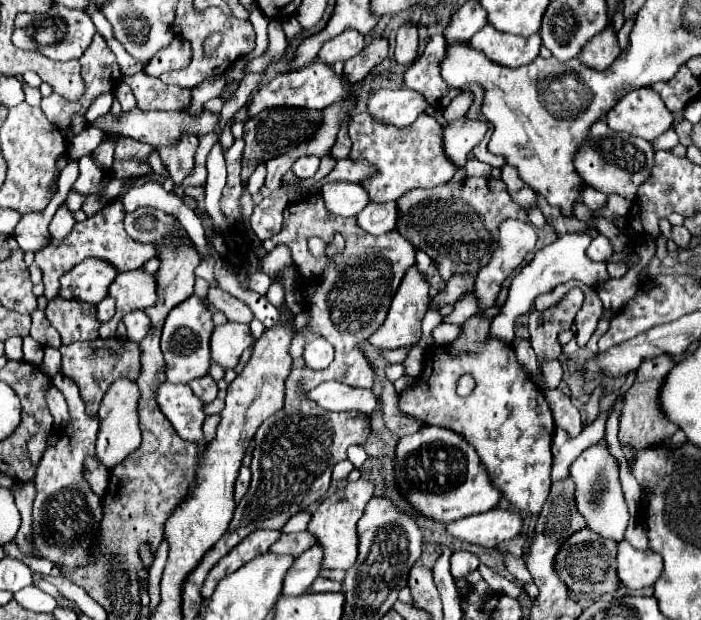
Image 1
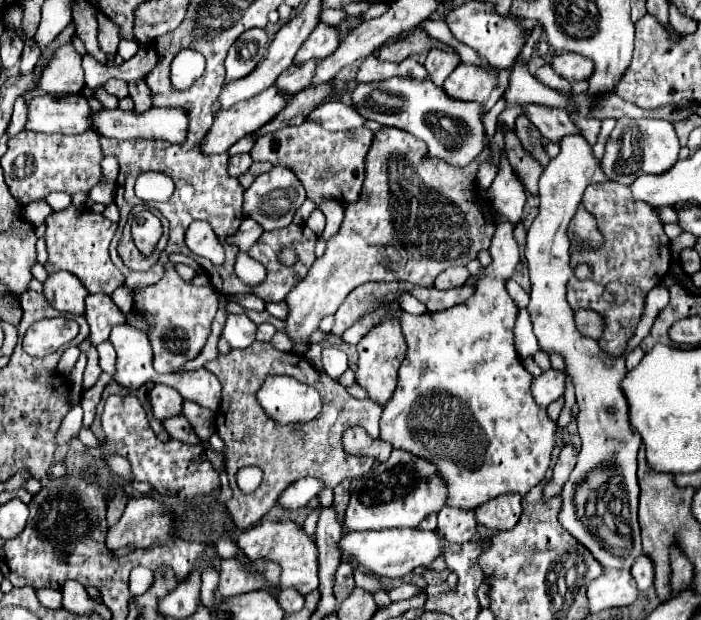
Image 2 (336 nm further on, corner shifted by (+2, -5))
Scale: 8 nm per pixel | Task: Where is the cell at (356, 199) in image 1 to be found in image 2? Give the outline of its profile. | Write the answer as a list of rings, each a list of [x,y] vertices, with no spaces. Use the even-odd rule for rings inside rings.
[[[314,209],[314,211],[312,211],[312,215],[310,215],[310,217],[308,217],[308,221],[306,221],[306,225],[308,225],[316,235],[320,235],[320,233],[322,233],[324,223],[326,223],[326,219],[324,219],[324,213],[322,213],[320,209]]]

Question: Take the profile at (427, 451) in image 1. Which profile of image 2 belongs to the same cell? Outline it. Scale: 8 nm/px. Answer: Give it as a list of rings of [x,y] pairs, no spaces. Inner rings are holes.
[[[392,451],[386,463],[376,463],[366,475],[354,479],[350,503],[344,511],[344,525],[350,531],[416,527],[430,513],[446,505],[446,485],[436,475],[436,467],[412,453]]]

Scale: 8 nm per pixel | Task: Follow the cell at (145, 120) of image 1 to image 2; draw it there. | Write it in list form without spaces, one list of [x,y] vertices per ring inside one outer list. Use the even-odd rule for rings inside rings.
[[[42,95],[30,97],[26,101],[28,115],[26,115],[26,131],[40,131],[40,133],[62,133],[62,135],[76,135],[84,133],[82,129],[90,129],[90,107],[84,97],[72,95]]]

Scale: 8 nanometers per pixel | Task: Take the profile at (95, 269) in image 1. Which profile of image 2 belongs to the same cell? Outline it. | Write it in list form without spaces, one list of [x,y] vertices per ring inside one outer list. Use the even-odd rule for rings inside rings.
[[[56,271],[44,281],[44,297],[58,311],[82,315],[86,295],[86,287],[68,271]]]

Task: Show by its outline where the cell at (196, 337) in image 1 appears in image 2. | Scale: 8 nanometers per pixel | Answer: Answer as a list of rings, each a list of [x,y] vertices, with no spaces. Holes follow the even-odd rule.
[[[166,269],[156,285],[134,291],[134,307],[148,323],[148,337],[154,349],[154,369],[158,373],[172,373],[202,351],[210,335],[210,323],[218,311],[218,291],[212,285],[194,287],[174,269]]]

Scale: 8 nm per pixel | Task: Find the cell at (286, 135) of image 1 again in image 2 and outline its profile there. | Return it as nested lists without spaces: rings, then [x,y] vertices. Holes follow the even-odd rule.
[[[248,153],[234,155],[234,157],[230,157],[230,161],[228,161],[228,173],[230,173],[232,177],[240,177],[242,173],[248,171],[250,165],[252,165],[252,157],[250,157]]]

